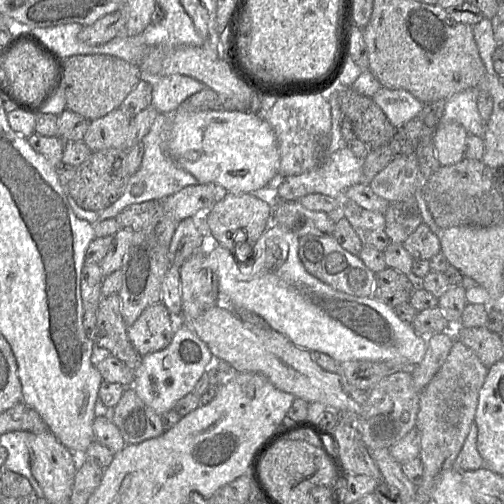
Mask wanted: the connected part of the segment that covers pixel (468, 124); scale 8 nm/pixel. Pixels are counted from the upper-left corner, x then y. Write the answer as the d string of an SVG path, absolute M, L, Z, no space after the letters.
M470 88L450 97L445 102L441 123L456 122L463 126L469 135L483 138L486 122L478 112L478 93L477 88Z

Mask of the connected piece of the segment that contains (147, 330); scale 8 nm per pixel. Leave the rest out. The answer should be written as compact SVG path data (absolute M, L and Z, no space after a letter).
M162 304L146 308L137 320L127 327L127 337L141 356L165 349L173 339L176 321Z

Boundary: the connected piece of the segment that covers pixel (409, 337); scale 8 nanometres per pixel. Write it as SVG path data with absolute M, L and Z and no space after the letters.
M279 225L269 226L254 245L252 256L246 262L239 262L234 253L217 244L206 244L206 259L217 275L223 305L257 314L294 345L309 352L324 353L340 364L370 361L418 365L427 350L427 337L418 334L412 324L402 321L392 307L372 297L356 297L337 291L309 274L299 258L298 240L294 233Z

